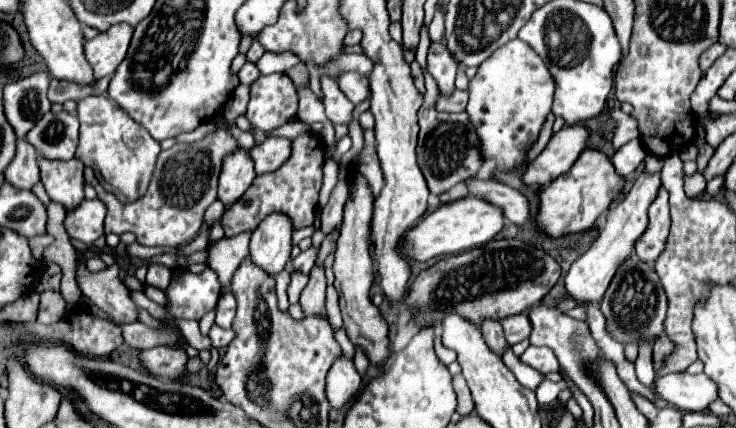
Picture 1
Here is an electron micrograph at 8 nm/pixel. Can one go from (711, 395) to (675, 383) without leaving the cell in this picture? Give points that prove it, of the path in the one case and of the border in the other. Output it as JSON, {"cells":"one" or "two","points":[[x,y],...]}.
{"cells":"one","points":[[693,389]]}

